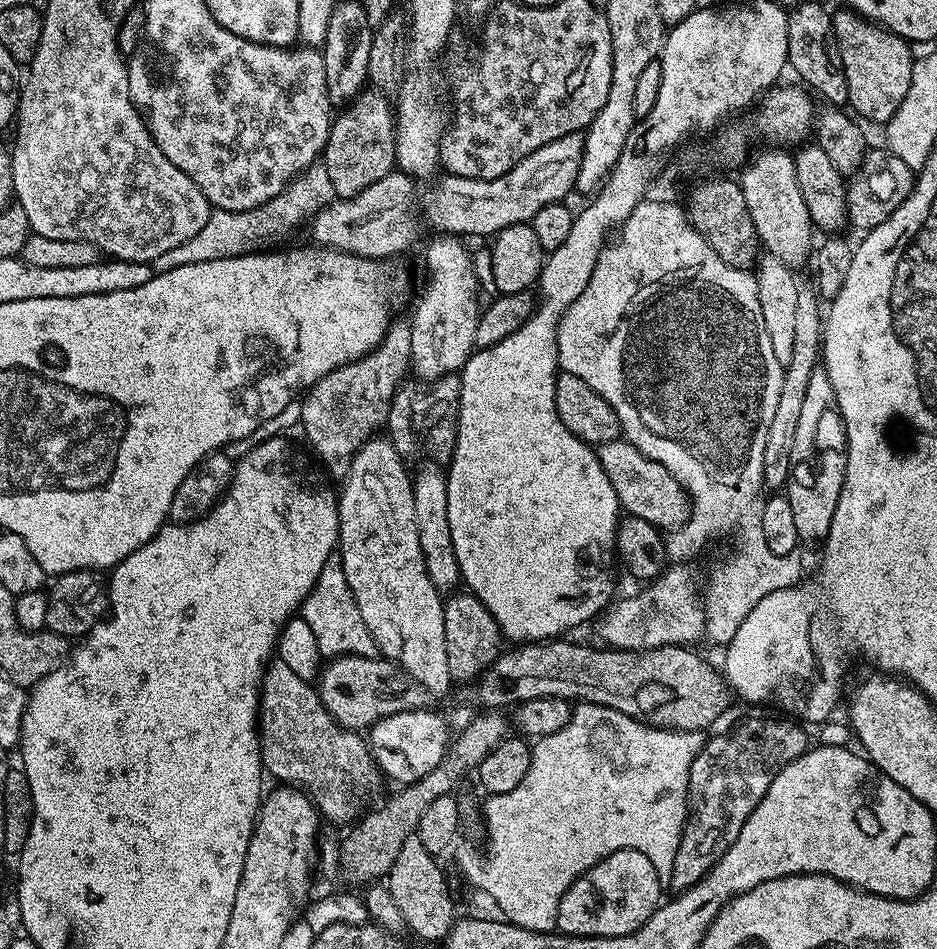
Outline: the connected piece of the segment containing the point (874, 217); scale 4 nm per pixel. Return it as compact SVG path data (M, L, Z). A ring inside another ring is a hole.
M869 147L860 163L860 169L852 173L846 184L844 197L846 198L846 210L848 211L848 224L851 227L867 230L886 222L902 202L912 192L916 185L917 173L902 158L898 158L894 153L889 152L887 147Z

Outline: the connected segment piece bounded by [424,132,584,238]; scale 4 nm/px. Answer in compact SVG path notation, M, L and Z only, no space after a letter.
M575 132L534 150L534 154L526 154L518 166L493 180L441 175L441 180L428 192L424 216L437 233L455 234L461 238L492 238L506 226L527 224L542 206L561 203L564 195L575 189L583 149L584 132Z

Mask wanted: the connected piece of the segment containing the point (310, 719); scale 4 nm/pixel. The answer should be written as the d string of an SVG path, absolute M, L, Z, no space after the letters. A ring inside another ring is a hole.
M279 658L264 669L258 727L260 763L267 775L288 786L302 786L321 817L329 816L336 824L347 825L361 815L368 791L382 780L369 741L359 731L343 728L326 710L319 691Z

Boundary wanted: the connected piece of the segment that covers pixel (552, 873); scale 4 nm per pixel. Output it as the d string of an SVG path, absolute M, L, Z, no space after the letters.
M577 703L569 721L560 730L539 737L531 745L530 770L526 770L522 782L518 782L518 786L506 794L485 799L486 836L494 836L494 844L502 844L502 840L496 836L504 834L510 838L510 846L516 844L516 858L510 856L510 872L514 876L510 882L518 884L504 888L502 896L506 898L502 900L510 900L510 904L506 902L506 908L499 908L499 915L508 923L526 930L551 932L556 928L562 894L566 894L566 890L582 873L593 868L601 856L616 852L616 844L641 850L656 848L657 853L674 850L680 841L684 820L688 817L690 766L702 750L705 739L705 733L700 730L683 732L680 728L654 728L616 708Z

